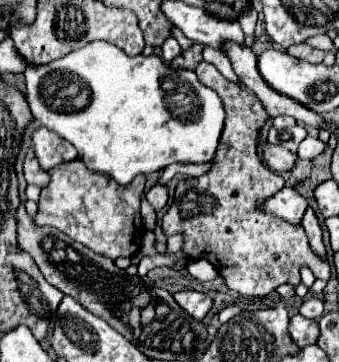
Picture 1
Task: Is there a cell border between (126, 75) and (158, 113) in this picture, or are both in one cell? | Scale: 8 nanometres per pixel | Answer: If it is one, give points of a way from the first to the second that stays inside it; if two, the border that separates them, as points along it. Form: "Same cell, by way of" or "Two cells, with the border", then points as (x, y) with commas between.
Same cell, by way of (154, 113)

